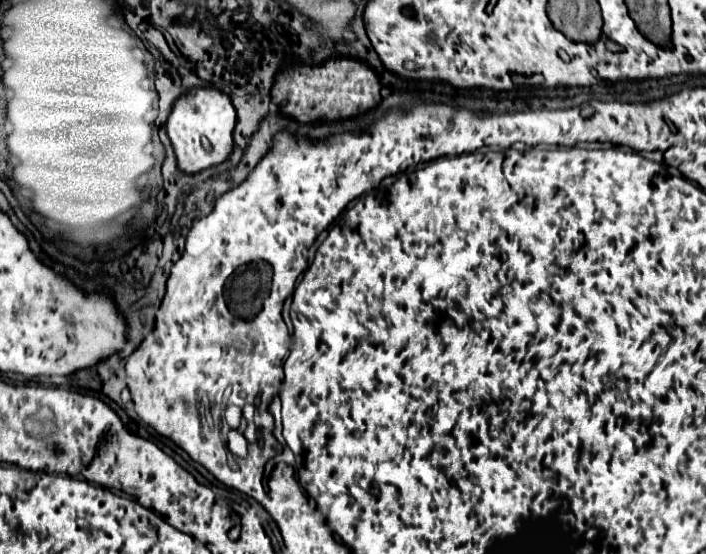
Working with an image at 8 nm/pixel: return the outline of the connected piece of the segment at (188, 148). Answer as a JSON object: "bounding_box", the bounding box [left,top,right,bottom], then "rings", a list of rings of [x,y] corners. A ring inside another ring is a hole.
{"bounding_box":[167,87,235,173],"rings":[[[193,87],[185,91],[173,103],[171,115],[167,119],[167,135],[175,149],[177,165],[185,173],[197,173],[201,169],[223,163],[231,153],[231,133],[235,127],[235,107],[231,99],[217,87]]]}

